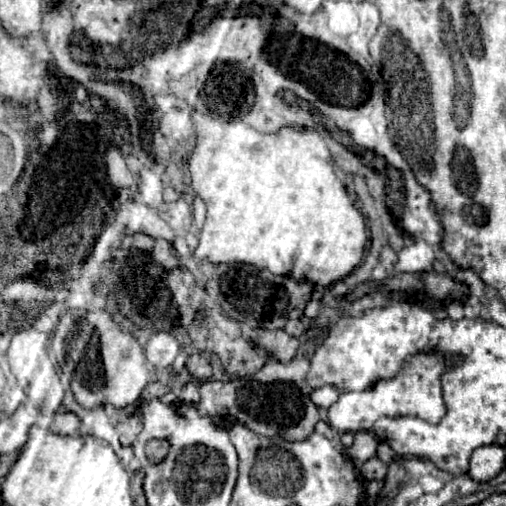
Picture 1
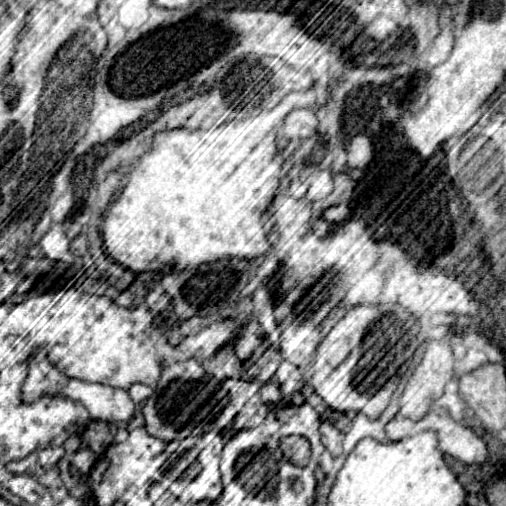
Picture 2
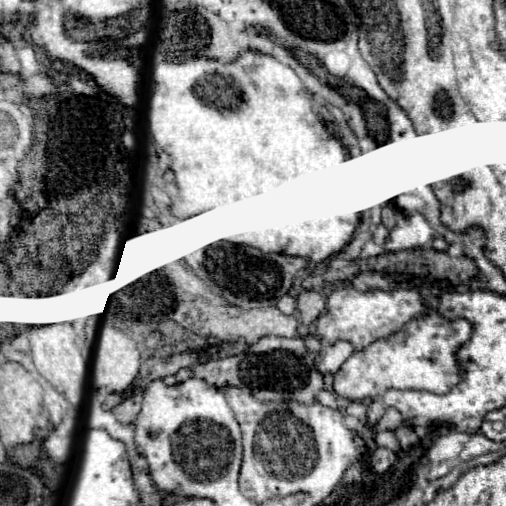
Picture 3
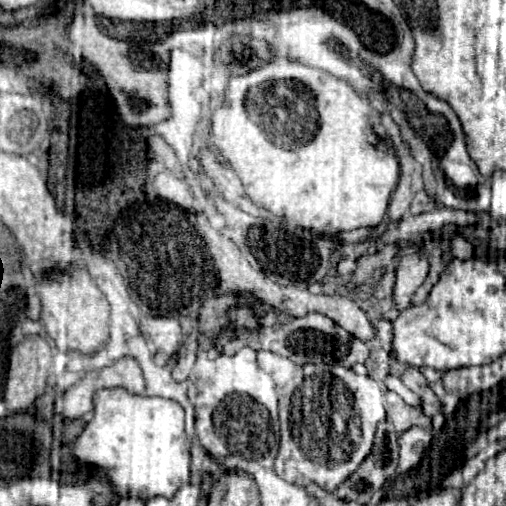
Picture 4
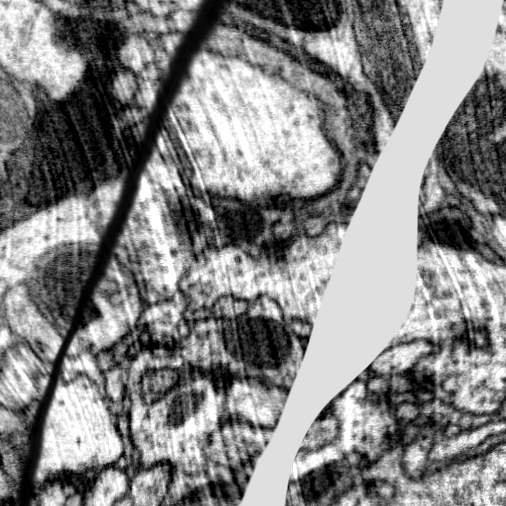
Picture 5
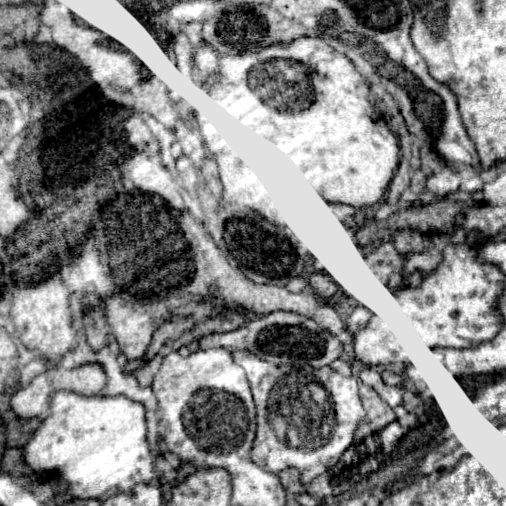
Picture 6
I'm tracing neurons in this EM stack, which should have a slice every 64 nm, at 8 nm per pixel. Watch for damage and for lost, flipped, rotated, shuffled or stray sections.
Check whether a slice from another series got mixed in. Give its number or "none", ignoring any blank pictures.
none

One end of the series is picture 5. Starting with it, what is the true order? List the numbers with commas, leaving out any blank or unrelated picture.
5, 2, 1, 3, 6, 4

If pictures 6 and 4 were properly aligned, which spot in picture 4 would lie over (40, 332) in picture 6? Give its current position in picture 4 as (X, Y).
(72, 339)

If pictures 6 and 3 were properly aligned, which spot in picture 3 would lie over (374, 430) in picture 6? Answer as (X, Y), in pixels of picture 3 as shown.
(362, 460)

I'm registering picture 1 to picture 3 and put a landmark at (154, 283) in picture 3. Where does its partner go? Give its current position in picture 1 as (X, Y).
(167, 294)

